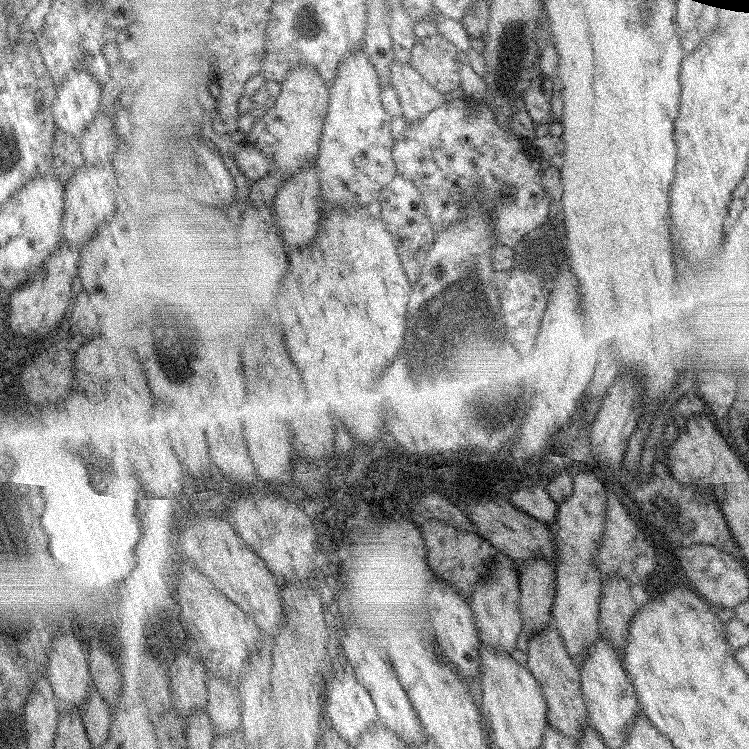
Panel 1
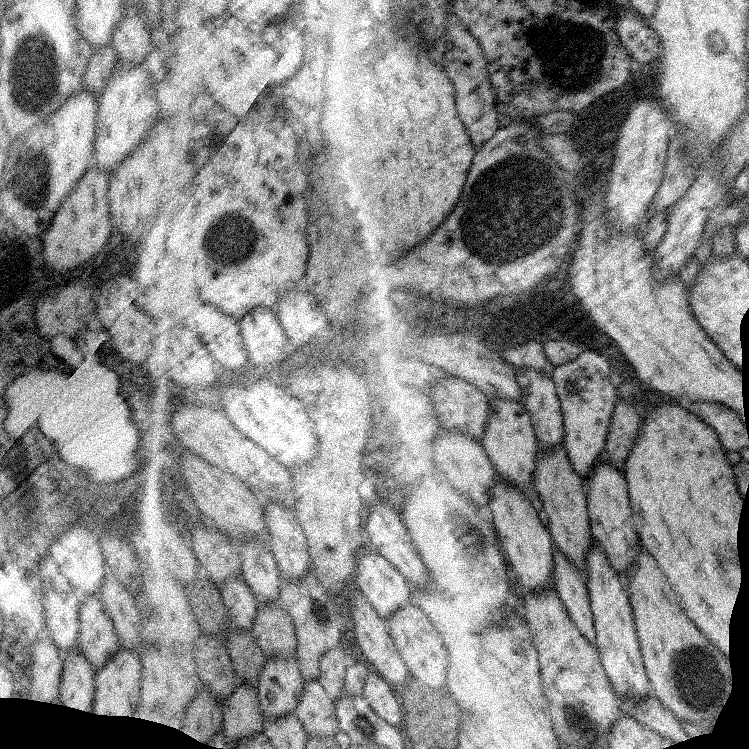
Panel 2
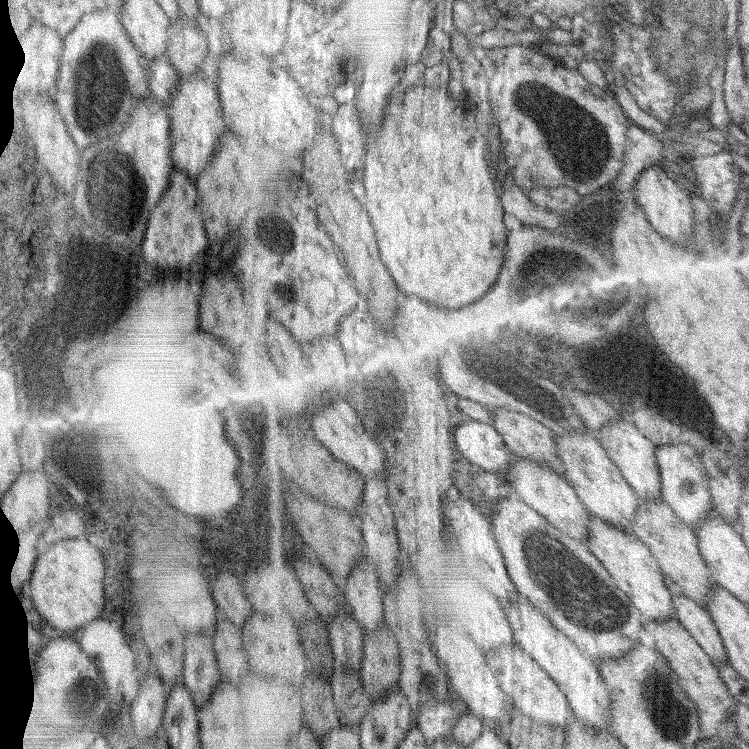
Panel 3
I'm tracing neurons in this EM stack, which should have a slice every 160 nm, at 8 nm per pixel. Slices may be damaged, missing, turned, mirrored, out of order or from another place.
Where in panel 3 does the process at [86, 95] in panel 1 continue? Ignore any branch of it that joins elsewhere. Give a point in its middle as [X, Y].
[143, 19]

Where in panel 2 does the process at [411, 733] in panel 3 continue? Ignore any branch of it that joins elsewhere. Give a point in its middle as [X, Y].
[318, 714]

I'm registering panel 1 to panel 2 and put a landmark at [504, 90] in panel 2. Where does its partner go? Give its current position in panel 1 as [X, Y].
[437, 217]

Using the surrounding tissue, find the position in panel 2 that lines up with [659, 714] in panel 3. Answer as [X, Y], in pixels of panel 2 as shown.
[518, 650]

